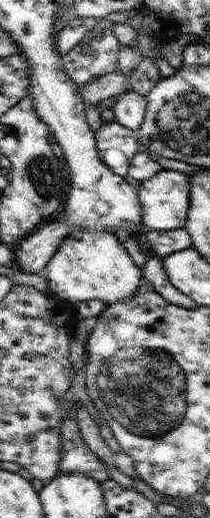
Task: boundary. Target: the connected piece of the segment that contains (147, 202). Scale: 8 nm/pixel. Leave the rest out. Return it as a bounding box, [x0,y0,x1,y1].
[137,170,189,229]

